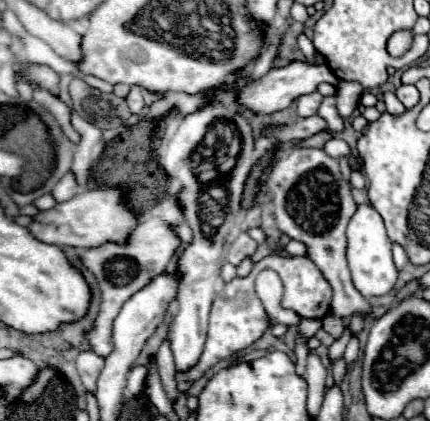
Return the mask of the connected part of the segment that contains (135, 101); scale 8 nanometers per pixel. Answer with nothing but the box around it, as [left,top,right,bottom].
[128,86,144,114]

